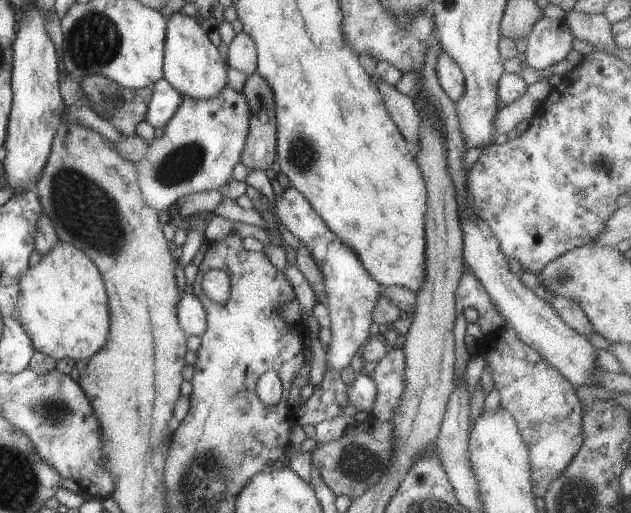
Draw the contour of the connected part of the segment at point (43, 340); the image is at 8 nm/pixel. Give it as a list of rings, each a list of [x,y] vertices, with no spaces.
[[[58,241],[52,251],[48,251],[34,267],[29,267],[28,273],[20,279],[20,295],[23,301],[20,323],[36,351],[41,351],[57,361],[68,357],[77,362],[90,359],[108,341],[110,311],[102,277],[94,263],[69,243]]]

